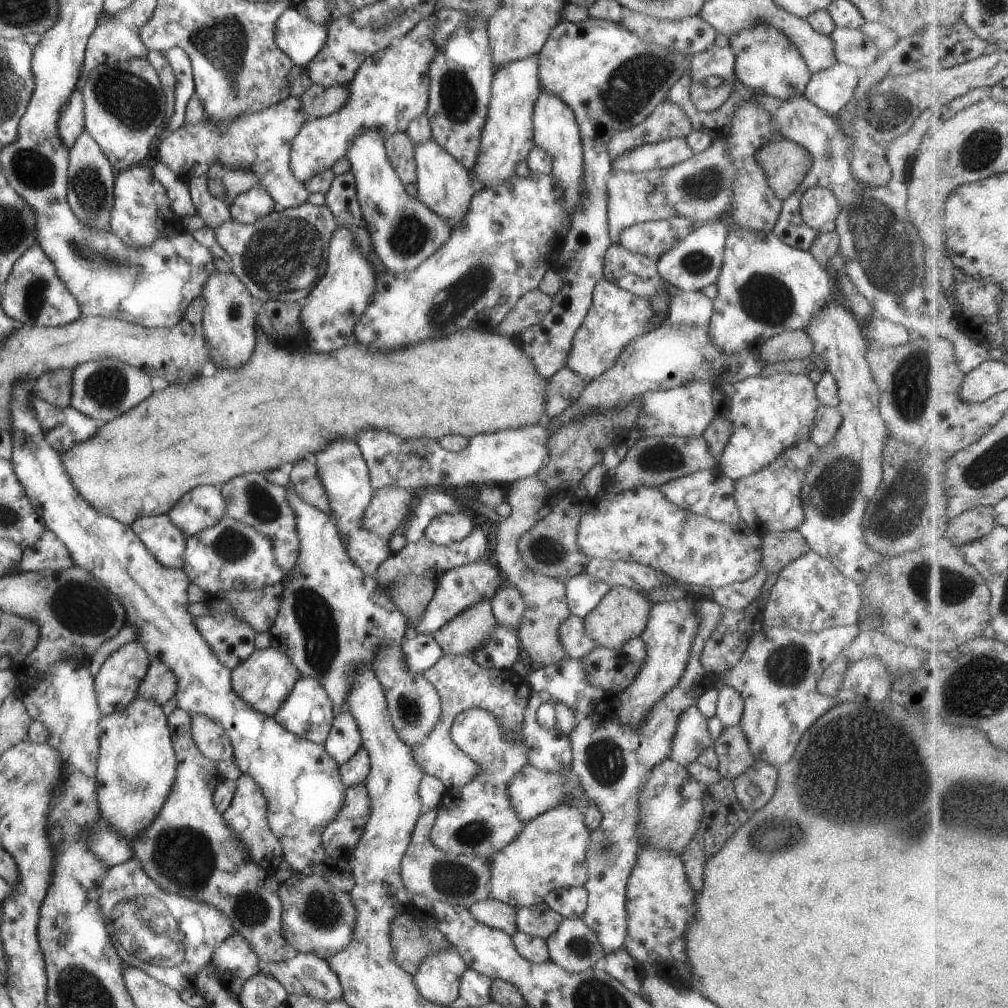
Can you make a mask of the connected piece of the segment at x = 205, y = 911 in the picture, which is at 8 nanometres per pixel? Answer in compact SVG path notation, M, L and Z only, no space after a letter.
M136 856L110 867L100 883L100 888L98 902L101 912L110 920L110 939L124 964L139 968L148 976L176 989L179 993L196 989L197 974L210 964L213 952L222 942L236 933L232 921L221 910L209 904L174 894L154 882L145 873Z

